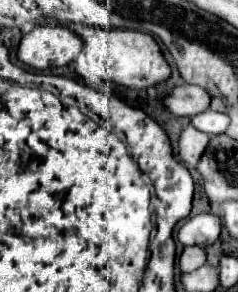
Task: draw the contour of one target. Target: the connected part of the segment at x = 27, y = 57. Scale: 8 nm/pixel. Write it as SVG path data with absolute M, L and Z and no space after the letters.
M34 26L32 32L24 34L20 48L18 48L18 58L20 58L20 62L24 62L26 66L30 66L34 70L46 70L46 68L70 64L72 60L76 60L76 56L80 52L82 52L82 40L72 30L68 30L64 26Z

